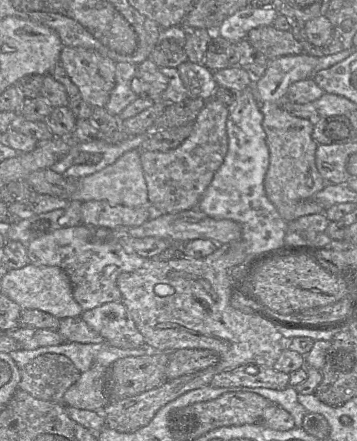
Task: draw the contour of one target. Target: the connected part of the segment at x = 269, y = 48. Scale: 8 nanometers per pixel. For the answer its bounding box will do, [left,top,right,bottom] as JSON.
[247,25,303,60]

